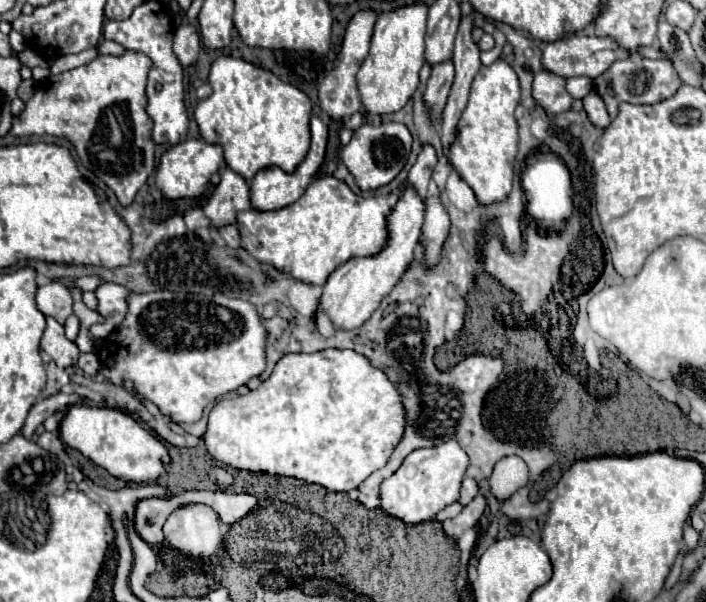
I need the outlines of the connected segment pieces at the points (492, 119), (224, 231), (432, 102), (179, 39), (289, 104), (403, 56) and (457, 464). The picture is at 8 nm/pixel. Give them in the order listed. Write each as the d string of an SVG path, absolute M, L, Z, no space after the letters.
M500 58L494 64L480 68L472 82L468 104L460 116L456 140L450 146L450 162L482 204L504 200L512 190L512 164L518 152L518 124L514 110L518 102L520 82L508 62Z
M226 224L226 226L218 228L218 234L220 234L220 238L222 238L230 248L238 248L238 246L240 246L240 234L238 234L236 224Z
M446 60L446 62L432 66L432 74L430 74L430 80L428 80L426 92L424 92L424 102L428 104L432 118L436 118L436 120L442 116L442 110L444 110L452 82L454 82L452 60Z
M180 26L174 34L174 52L182 62L182 66L196 62L198 50L200 50L200 42L198 42L196 26Z
M220 56L212 62L208 82L212 94L204 98L194 112L200 134L206 142L218 142L224 148L226 164L252 180L254 174L268 166L292 172L310 148L310 98L282 82L270 70L254 66L242 58Z
M422 2L398 6L378 16L370 54L358 70L358 90L366 114L398 112L418 88L418 72L424 64L424 36L426 36L428 6Z
M454 440L442 442L432 448L414 450L406 456L406 462L402 462L402 466L388 480L382 482L380 508L408 524L432 520L442 508L460 498L460 484L466 468L468 454Z

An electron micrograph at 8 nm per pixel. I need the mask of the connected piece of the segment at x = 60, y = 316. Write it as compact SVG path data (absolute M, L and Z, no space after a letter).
M48 282L44 286L38 286L36 306L44 316L52 316L60 324L64 324L66 318L72 314L70 290L60 282Z

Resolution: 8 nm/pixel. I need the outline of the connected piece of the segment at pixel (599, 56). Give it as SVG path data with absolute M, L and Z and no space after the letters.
M572 34L570 38L562 38L558 42L546 44L544 54L542 54L542 64L546 70L560 74L564 78L572 78L572 76L588 76L592 80L596 80L598 76L602 76L612 62L620 60L620 58L628 58L630 52L626 52L624 48L620 48L614 40L610 38L598 38L598 36L586 36L586 34Z

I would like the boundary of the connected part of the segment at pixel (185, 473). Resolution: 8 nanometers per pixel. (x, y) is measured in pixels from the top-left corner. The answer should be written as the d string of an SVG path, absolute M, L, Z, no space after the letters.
M200 442L196 448L174 448L170 446L170 468L168 468L168 482L166 488L170 492L180 490L218 490L220 486L212 482L210 468L214 460L210 460L204 444Z

